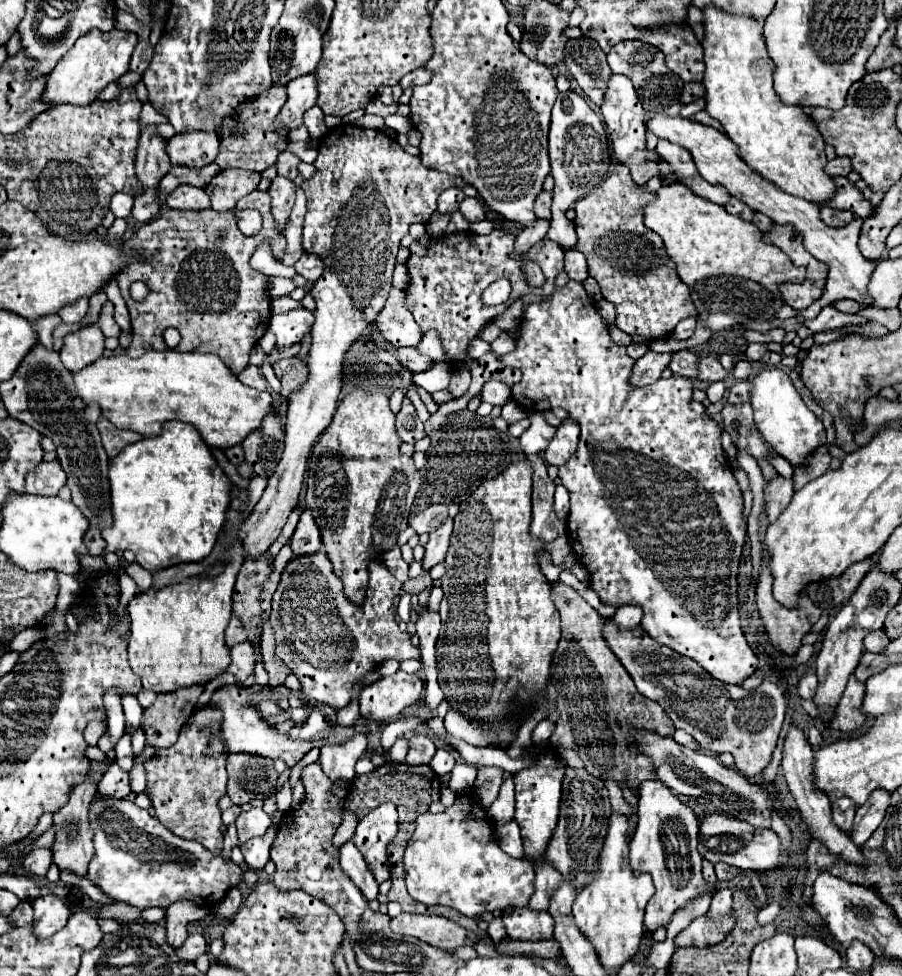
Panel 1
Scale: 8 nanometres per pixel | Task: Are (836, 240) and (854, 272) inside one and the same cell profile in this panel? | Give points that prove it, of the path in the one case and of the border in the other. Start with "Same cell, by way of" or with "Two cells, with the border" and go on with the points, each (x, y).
Same cell, by way of (848, 255)

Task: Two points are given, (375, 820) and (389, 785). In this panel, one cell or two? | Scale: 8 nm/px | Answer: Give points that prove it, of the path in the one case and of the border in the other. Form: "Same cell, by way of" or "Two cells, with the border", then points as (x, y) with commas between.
Two cells, with the border (359, 820), (363, 819), (371, 810), (377, 809), (380, 805), (392, 802), (396, 806), (399, 815), (399, 827), (396, 836)

